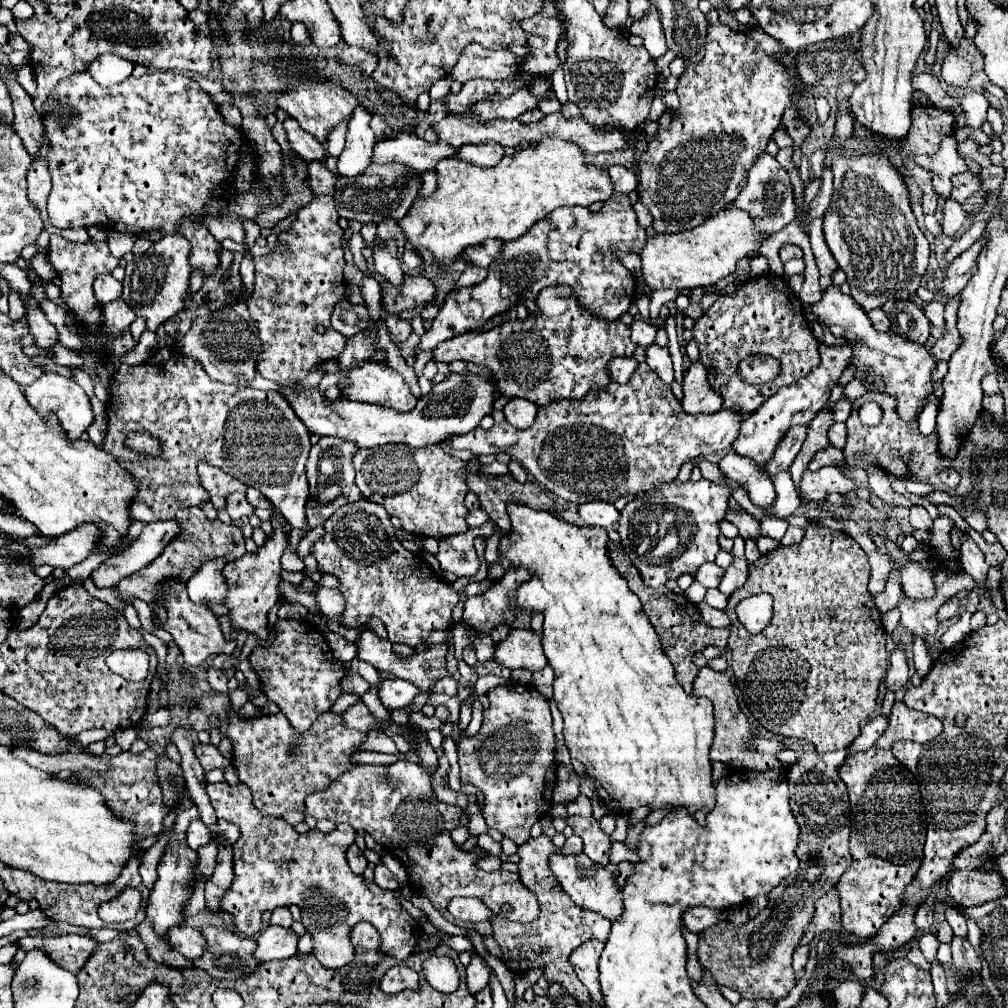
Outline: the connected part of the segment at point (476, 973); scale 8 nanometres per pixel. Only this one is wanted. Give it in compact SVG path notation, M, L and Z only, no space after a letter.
M473 954L471 964L467 966L467 988L469 988L469 992L477 994L479 990L483 990L487 986L487 980L489 980L487 962L479 954Z

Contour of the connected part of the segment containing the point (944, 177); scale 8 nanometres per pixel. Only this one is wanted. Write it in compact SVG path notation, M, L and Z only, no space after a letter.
M949 136L949 140L941 142L941 148L937 156L917 156L915 162L923 168L929 168L933 172L933 188L939 194L939 198L947 200L951 196L953 184L951 176L963 174L967 170L967 164L957 154L957 140Z

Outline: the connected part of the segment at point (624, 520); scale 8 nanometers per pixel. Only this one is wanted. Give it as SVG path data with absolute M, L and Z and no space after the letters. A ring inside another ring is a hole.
M707 478L697 482L673 480L669 484L659 486L653 494L635 498L625 504L619 518L619 536L625 554L631 558L633 566L641 572L641 578L647 586L663 586L667 580L677 580L681 574L695 576L699 566L705 562L713 562L719 546L719 520L727 512L727 502L731 498L731 490L725 484L715 484ZM677 530L679 546L673 552L659 552L661 536Z

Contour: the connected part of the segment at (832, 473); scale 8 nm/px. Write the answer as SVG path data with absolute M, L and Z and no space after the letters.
M825 466L817 472L805 472L801 480L801 500L825 500L831 492L847 494L851 492L851 478L845 476L843 468L839 466Z

